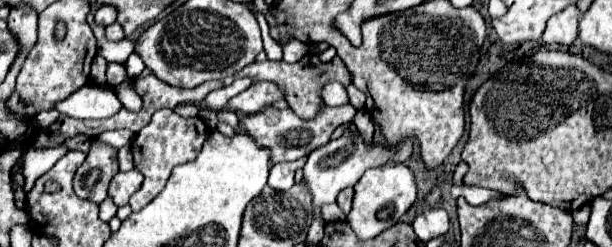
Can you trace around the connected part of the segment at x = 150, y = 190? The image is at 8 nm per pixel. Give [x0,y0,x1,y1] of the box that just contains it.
[129,109,207,211]

